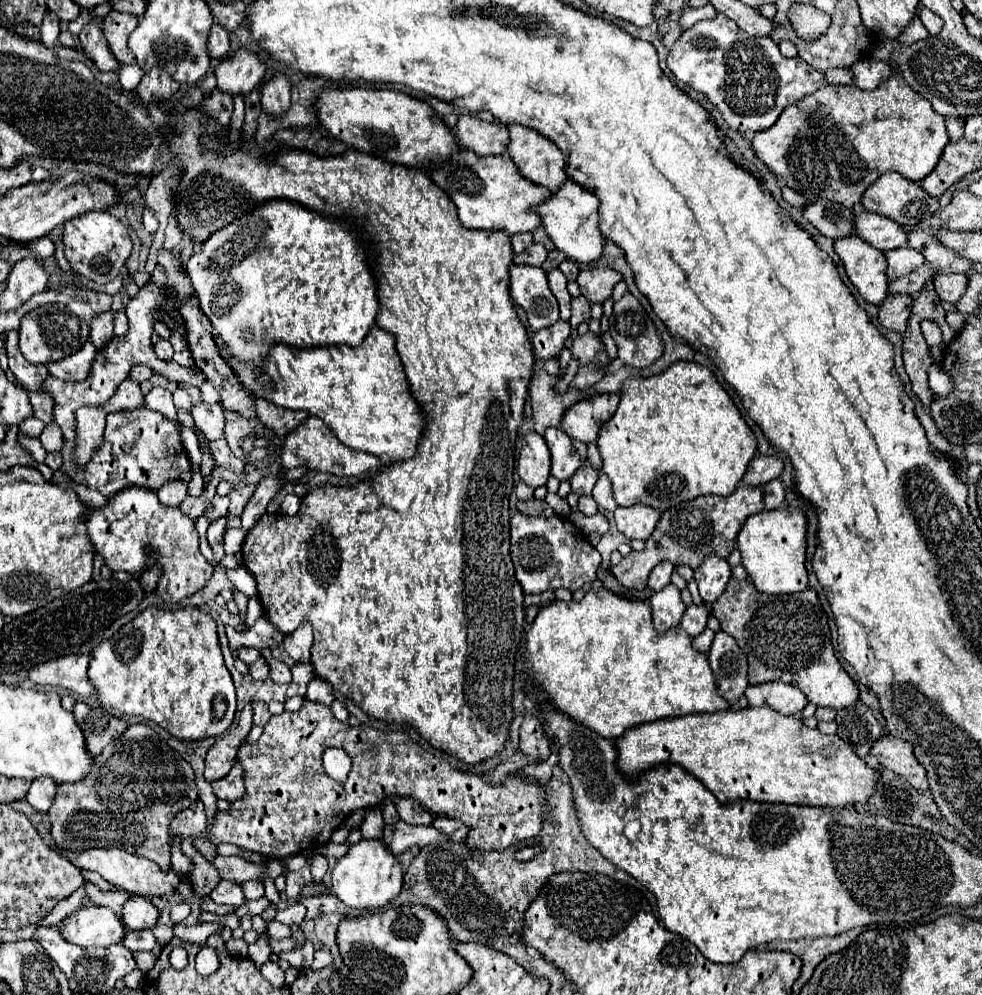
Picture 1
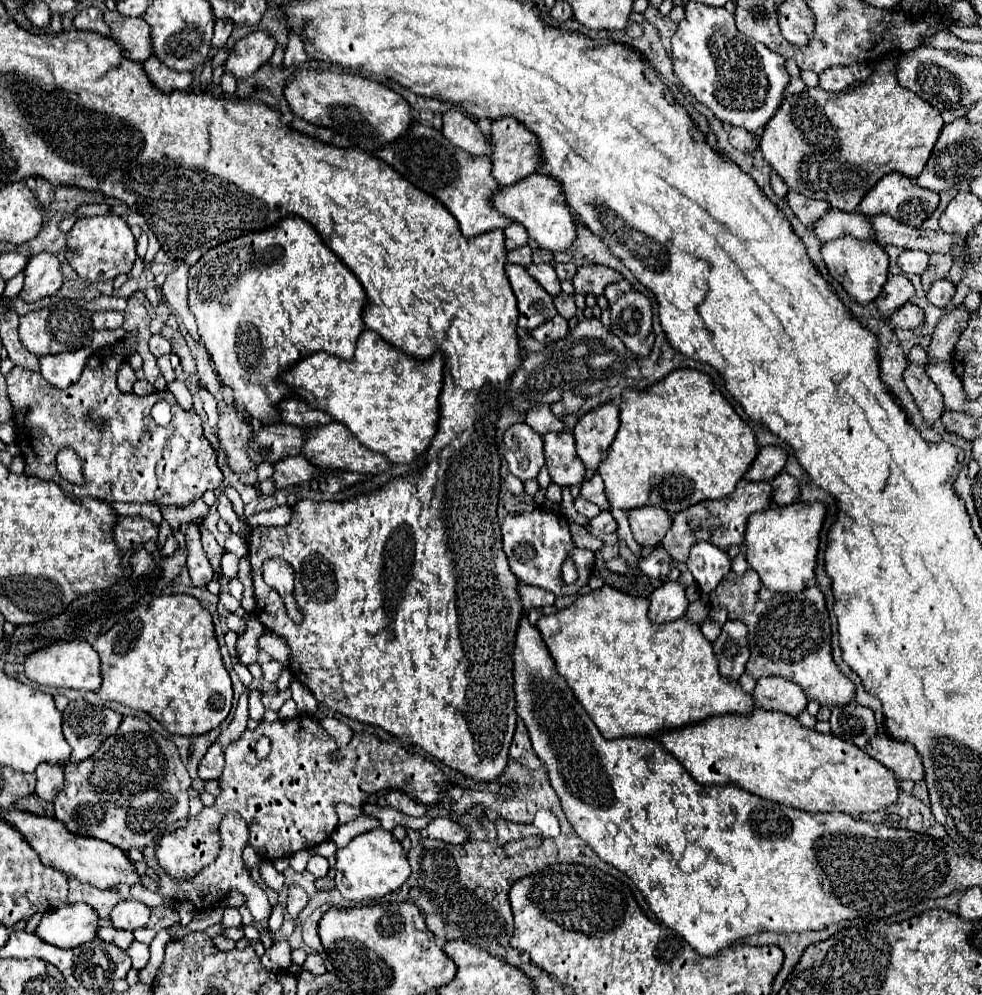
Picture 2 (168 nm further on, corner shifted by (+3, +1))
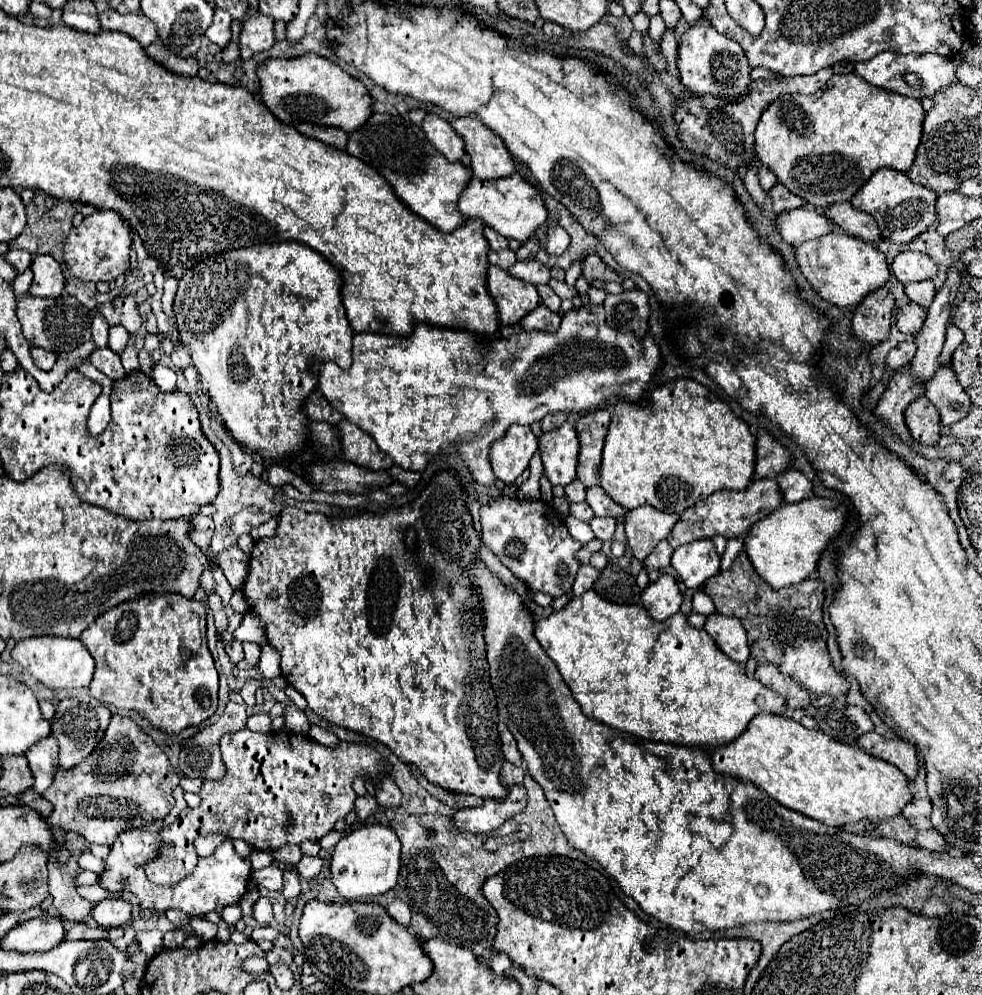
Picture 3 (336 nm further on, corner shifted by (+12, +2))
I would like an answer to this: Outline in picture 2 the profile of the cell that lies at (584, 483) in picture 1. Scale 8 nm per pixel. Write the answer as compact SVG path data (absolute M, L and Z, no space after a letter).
M594 474L588 482L584 482L580 494L582 494L586 500L594 502L600 510L610 510L610 508L612 508L610 502L608 502L608 498L606 498L606 494L604 494L604 482L602 482L600 474Z

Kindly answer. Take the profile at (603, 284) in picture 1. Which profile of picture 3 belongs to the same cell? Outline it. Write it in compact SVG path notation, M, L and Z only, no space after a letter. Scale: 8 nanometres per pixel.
M589 255L583 265L581 265L581 275L587 279L587 283L593 281L617 281L617 273L611 271L609 267L605 267L605 263L597 257L597 255Z

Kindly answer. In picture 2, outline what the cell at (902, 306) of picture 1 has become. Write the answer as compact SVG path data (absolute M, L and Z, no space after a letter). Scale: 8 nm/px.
M906 302L902 308L898 308L892 316L890 316L890 324L894 328L906 328L906 330L914 330L924 322L924 310L918 308L912 302Z

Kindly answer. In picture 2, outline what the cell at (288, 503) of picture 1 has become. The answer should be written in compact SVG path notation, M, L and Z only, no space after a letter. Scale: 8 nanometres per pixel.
M284 504L284 506L278 506L274 510L268 510L268 512L260 512L260 514L254 514L248 518L250 526L286 526L290 522L290 508Z

